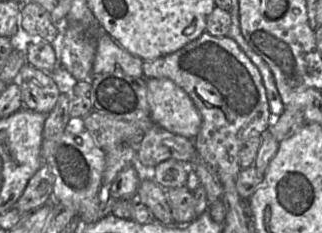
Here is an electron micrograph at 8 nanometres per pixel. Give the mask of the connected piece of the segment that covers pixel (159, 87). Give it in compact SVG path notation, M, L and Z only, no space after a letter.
M145 78L152 121L169 132L194 140L202 117L190 96L168 78Z

